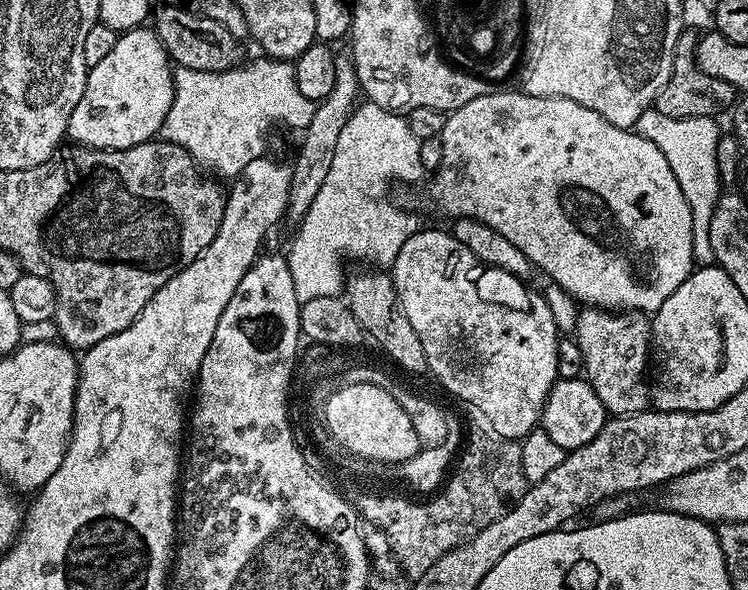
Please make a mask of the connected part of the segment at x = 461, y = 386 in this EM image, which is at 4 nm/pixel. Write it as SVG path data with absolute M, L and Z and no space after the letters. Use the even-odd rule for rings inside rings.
M425 227L423 230L414 233L410 238L406 238L406 246L402 246L402 250L398 250L398 258L392 263L390 269L390 277L400 299L400 309L406 314L414 335L422 342L427 371L429 373L432 371L436 375L437 382L450 395L457 396L464 404L469 404L469 409L483 414L486 422L490 422L490 426L494 426L494 430L498 430L498 434L502 434L502 438L522 441L531 430L539 425L546 398L550 394L552 385L558 379L556 371L558 370L558 342L560 336L554 322L554 316L550 314L550 306L546 306L544 297L539 291L528 293L528 288L524 285L527 283L521 277L512 276L508 272L499 270L485 270L478 257L470 254L470 250L466 250L466 246L462 246L462 242L458 242L458 238L454 238L451 231L439 232L436 228L427 228ZM499 284L501 290L504 291L500 296L500 300L504 304L499 304L496 300L487 300L484 297L490 295L492 288L498 287Z

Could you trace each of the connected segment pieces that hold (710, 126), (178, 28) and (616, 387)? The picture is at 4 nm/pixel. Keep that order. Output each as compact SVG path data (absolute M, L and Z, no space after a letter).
M655 106L648 108L638 118L634 126L642 138L654 142L658 150L666 156L674 178L678 178L678 186L682 186L682 194L686 194L686 202L690 206L690 214L694 222L694 242L692 243L692 257L700 266L716 264L714 246L710 246L710 218L714 218L714 210L718 198L722 194L722 177L720 163L716 161L718 142L722 135L717 117L699 116L698 118L670 118L662 114Z
M164 8L155 13L155 34L168 51L173 65L198 71L228 71L245 63L241 41L236 40L226 26L218 26L214 18L206 18L195 10L185 8Z
M580 308L574 339L584 359L583 375L598 394L605 413L629 416L650 404L650 345L652 321L647 312L613 312L606 308Z

